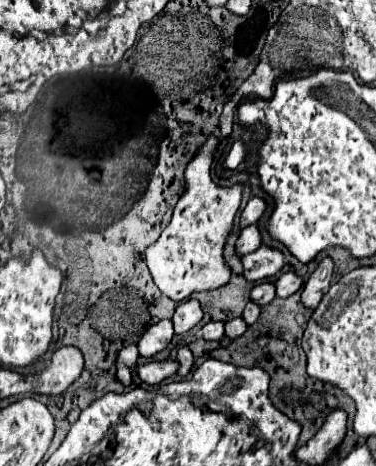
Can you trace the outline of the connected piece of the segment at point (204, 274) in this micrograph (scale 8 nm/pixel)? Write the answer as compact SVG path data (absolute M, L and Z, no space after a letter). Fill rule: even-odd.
M209 137L195 159L187 165L187 189L175 205L171 223L163 229L161 237L145 249L145 263L155 285L173 301L183 301L193 291L209 291L221 287L231 277L231 271L223 261L223 245L241 203L241 185L233 185L229 189L215 187L209 175L209 165L213 161L215 149L217 139Z

